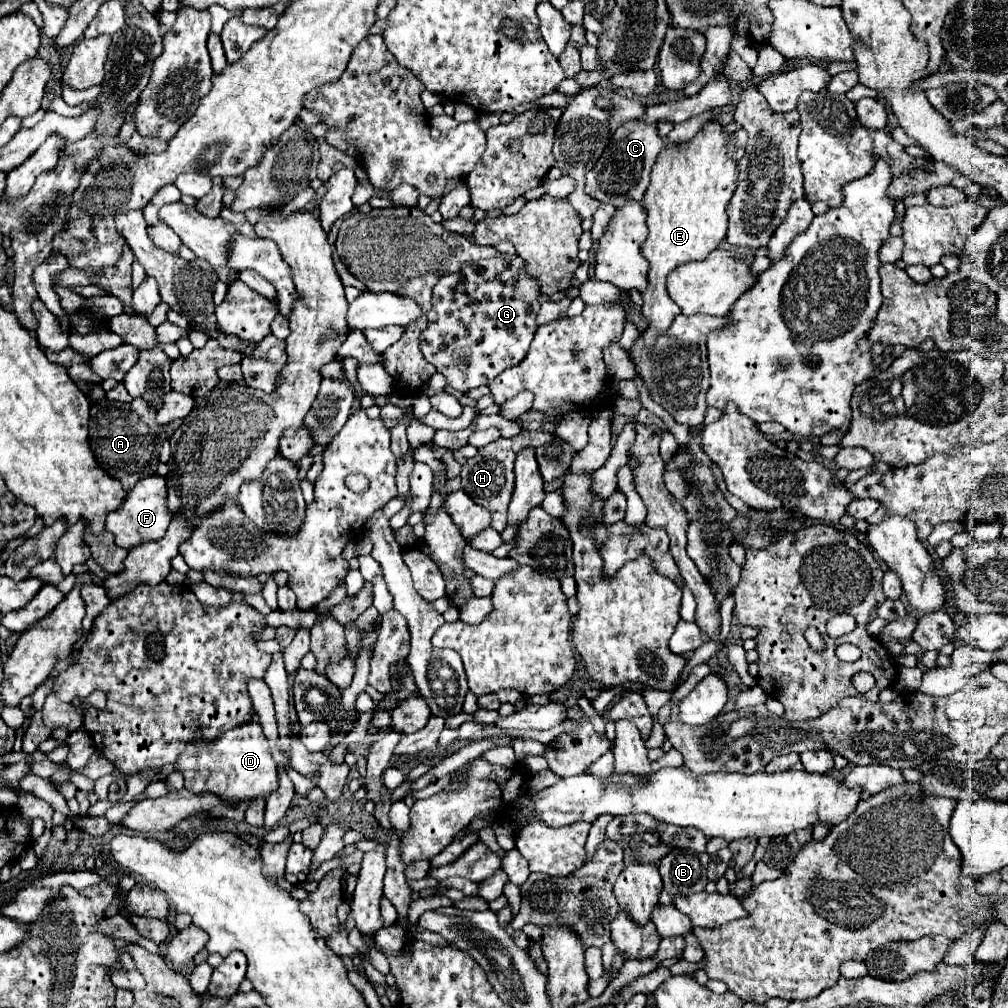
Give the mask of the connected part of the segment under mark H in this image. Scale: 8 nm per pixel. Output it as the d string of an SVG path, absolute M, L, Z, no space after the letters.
M496 451L492 455L476 455L468 459L462 467L462 491L480 507L488 509L492 513L492 529L502 533L506 529L506 515L508 515L508 503L514 491L514 451Z

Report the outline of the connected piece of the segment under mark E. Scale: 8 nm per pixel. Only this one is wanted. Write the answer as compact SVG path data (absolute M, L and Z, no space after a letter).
M712 119L704 123L700 133L696 133L688 143L668 145L656 157L650 175L652 181L642 199L650 229L642 245L642 255L650 261L648 289L642 293L642 313L650 321L650 327L644 333L646 347L652 347L652 341L656 341L656 337L662 335L680 313L680 307L666 291L668 273L692 259L704 259L726 237L726 205L738 181L738 163L728 157L730 139L732 135L726 133L724 125L718 119Z

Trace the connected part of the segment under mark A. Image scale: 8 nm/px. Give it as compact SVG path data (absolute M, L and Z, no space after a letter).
M138 397L132 403L104 401L90 407L90 447L98 465L130 491L142 477L154 475L160 463L164 427L156 421L152 403Z

